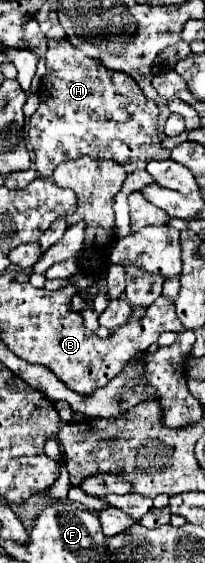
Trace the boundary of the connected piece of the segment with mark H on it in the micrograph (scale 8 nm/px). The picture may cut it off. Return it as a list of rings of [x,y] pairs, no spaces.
[[[68,39],[52,43],[46,53],[46,75],[40,81],[40,107],[30,117],[28,141],[36,155],[36,173],[50,179],[56,165],[90,155],[124,165],[126,173],[146,169],[150,161],[170,157],[158,137],[158,105],[142,93],[138,83],[126,75],[106,69],[100,61],[86,57]]]

